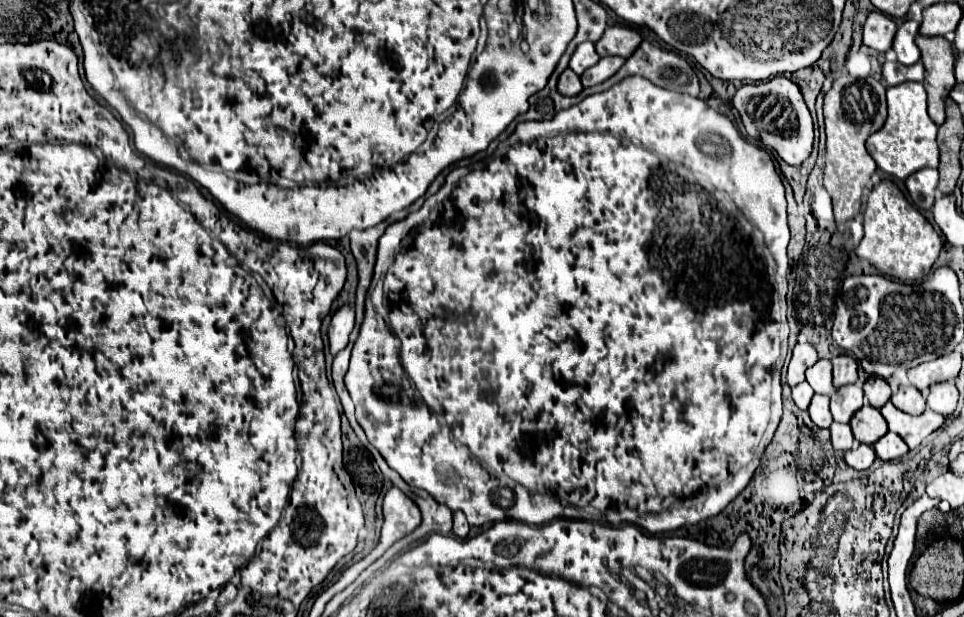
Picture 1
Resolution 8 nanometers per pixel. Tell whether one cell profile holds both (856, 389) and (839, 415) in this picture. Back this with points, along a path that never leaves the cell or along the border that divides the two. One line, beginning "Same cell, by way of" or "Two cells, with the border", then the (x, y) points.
Same cell, by way of (846, 404)

